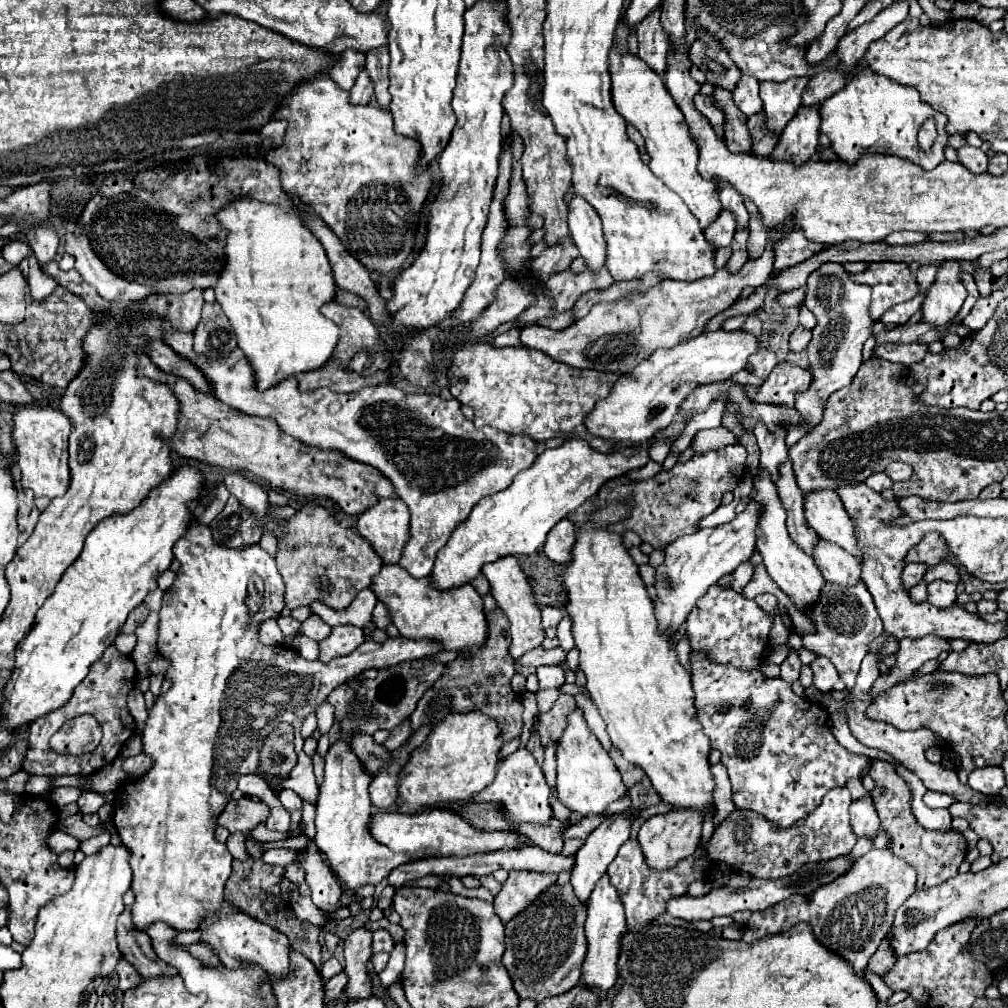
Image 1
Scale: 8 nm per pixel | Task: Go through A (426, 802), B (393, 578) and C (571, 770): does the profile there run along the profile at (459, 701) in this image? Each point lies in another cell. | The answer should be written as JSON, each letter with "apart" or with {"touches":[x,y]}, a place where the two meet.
{"A":{"touches":[477,711]},"B":{"touches":[486,618]},"C":"apart"}

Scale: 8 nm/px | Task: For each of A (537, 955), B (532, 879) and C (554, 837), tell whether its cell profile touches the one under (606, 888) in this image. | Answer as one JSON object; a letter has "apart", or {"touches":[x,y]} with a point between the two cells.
{"A":{"touches":[586,945]},"B":"apart","C":"apart"}

